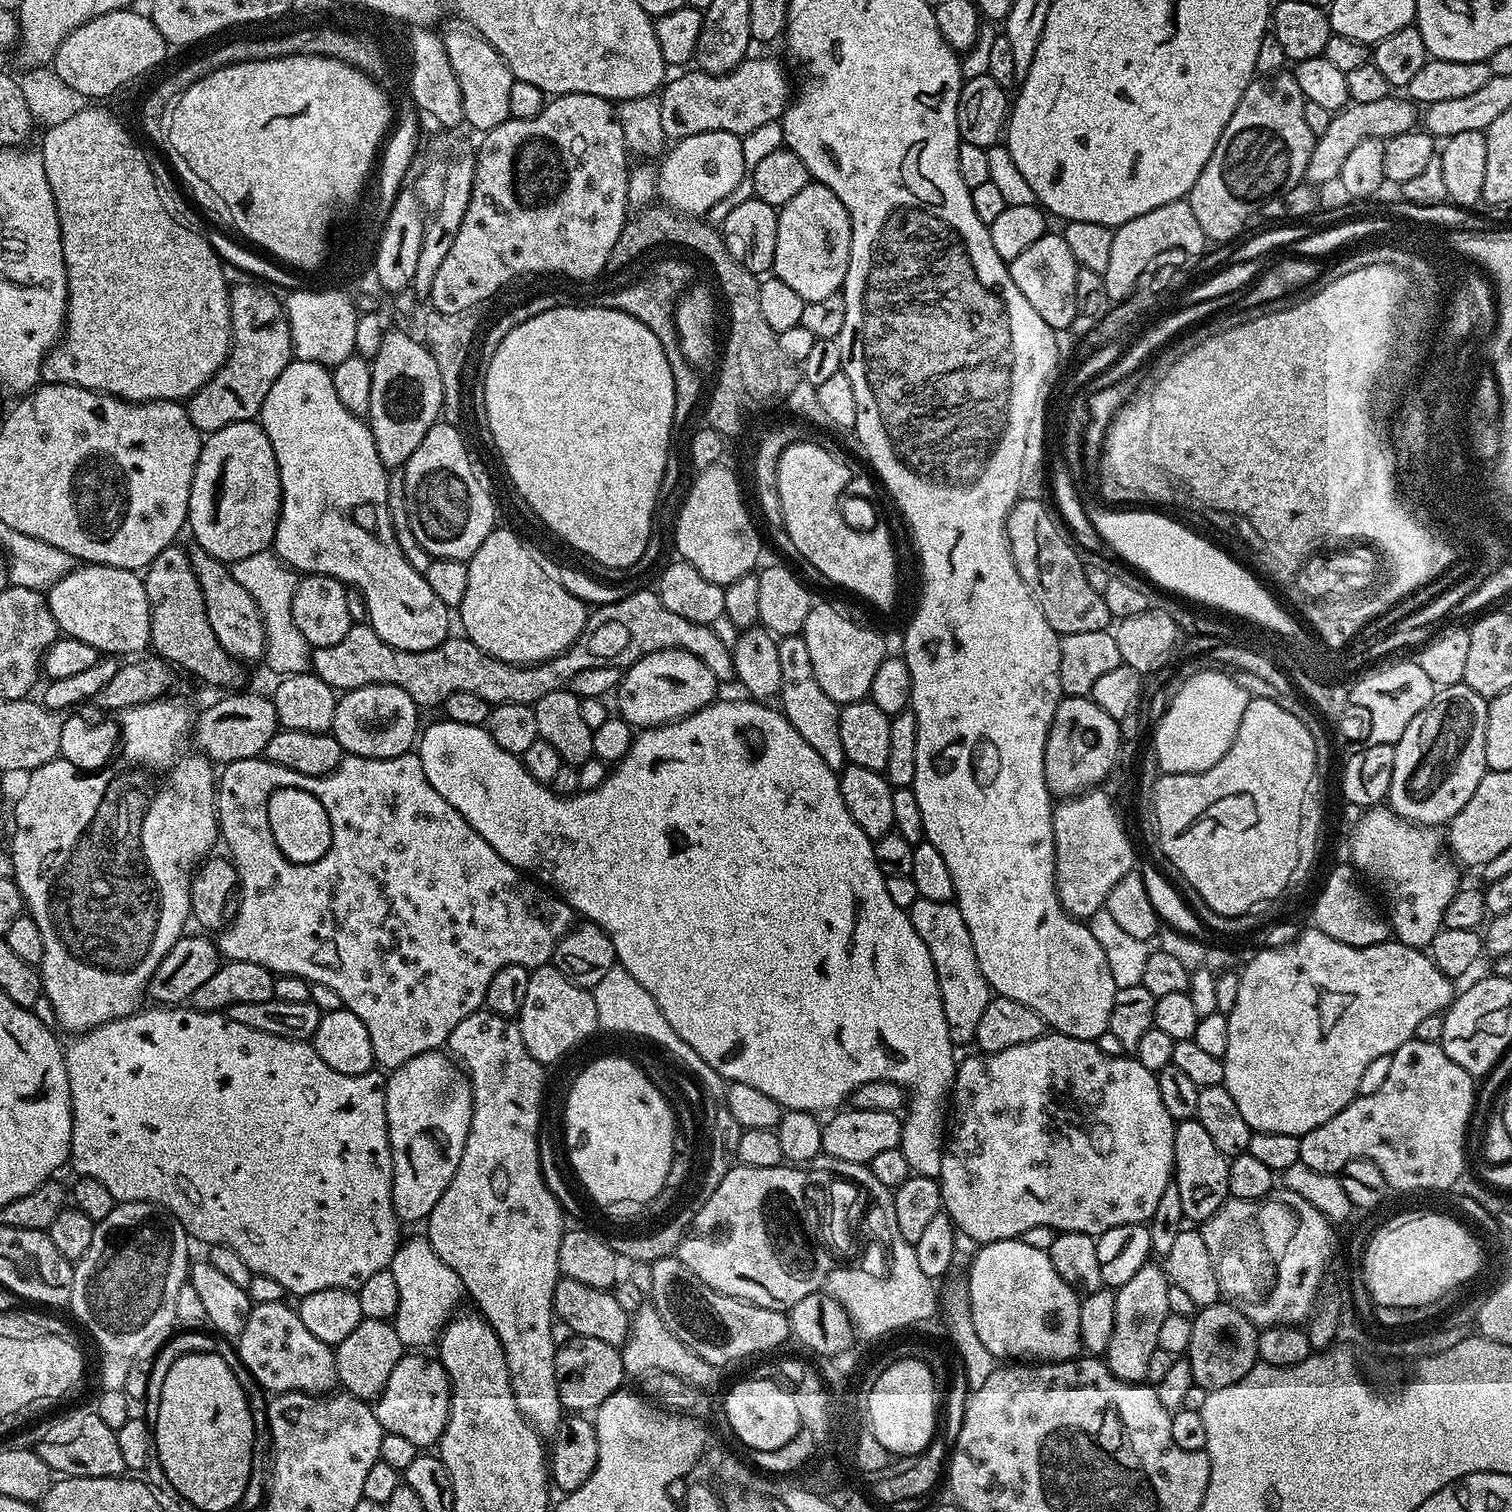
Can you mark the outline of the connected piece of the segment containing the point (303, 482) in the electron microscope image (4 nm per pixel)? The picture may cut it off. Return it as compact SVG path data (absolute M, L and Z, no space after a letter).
M294 358L286 366L286 370L282 370L282 374L278 374L274 386L270 386L270 391L266 394L266 402L262 402L258 423L264 429L266 438L270 438L270 446L274 446L274 462L278 462L278 478L282 486L280 517L278 518L274 541L274 551L280 557L281 562L287 564L297 574L329 576L342 581L349 589L355 590L357 588L360 591L361 598L364 599L364 608L368 611L367 623L371 624L372 629L378 634L378 638L382 638L382 642L386 642L398 650L421 652L422 650L430 650L442 643L443 640L449 639L448 616L450 616L450 609L434 595L434 590L430 590L430 582L426 582L424 573L414 570L414 566L410 566L410 562L406 562L406 554L402 554L402 550L396 541L396 531L392 525L390 510L388 509L388 478L390 472L389 469L384 467L381 458L378 456L374 434L361 417L355 416L353 412L346 410L346 406L342 406L342 398L338 398L338 390L334 390L331 371L318 362Z

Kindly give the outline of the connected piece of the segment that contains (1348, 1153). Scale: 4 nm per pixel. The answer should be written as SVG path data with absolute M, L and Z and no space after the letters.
M1413 1038L1405 1042L1397 1052L1392 1053L1391 1057L1390 1074L1386 1074L1386 1082L1382 1082L1382 1086L1378 1086L1378 1090L1374 1090L1374 1094L1357 1095L1356 1099L1351 1100L1341 1112L1334 1114L1334 1118L1330 1118L1330 1122L1322 1122L1322 1126L1318 1126L1300 1137L1300 1163L1310 1166L1310 1170L1318 1170L1322 1174L1340 1174L1351 1160L1365 1158L1378 1166L1389 1189L1397 1188L1400 1192L1440 1192L1442 1190L1444 1192L1450 1188L1458 1174L1466 1171L1464 1135L1468 1132L1468 1119L1472 1116L1474 1078L1469 1072L1462 1070L1462 1066L1458 1066L1458 1062L1446 1058L1446 1050L1442 1050L1437 1042L1422 1042Z

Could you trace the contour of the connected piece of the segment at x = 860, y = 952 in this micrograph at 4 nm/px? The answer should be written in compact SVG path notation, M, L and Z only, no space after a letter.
M717 698L702 710L698 710L686 718L673 720L670 724L661 724L659 728L645 728L637 731L632 745L629 747L629 752L609 771L602 786L589 792L579 791L575 796L570 797L559 796L552 791L549 785L536 783L535 778L525 770L523 759L499 748L494 742L494 738L488 733L487 727L484 726L465 726L463 722L439 718L440 720L434 721L428 729L425 727L419 733L418 755L422 762L422 770L426 770L426 778L430 778L430 786L434 786L434 790L438 790L438 794L442 794L442 798L446 798L446 802L450 802L450 806L454 806L454 810L458 810L458 814L462 814L462 818L466 818L466 822L470 822L473 830L482 834L482 838L486 838L486 842L490 846L494 846L494 850L498 854L502 854L502 858L506 858L506 862L510 862L510 866L514 866L517 873L527 874L539 881L541 885L547 886L553 893L558 894L559 899L564 900L572 907L573 913L580 915L581 912L584 915L581 917L587 923L598 925L608 935L610 942L614 942L617 965L627 970L630 978L634 978L634 982L638 982L638 986L642 986L642 990L646 990L646 994L650 994L650 998L654 998L654 1002L658 1002L658 1010L662 1010L666 1022L670 1022L670 1026L674 1026L674 1034L678 1034L678 1038L682 1038L682 1042L686 1042L686 1046L690 1046L690 1050L694 1050L694 1054L698 1054L698 1058L702 1058L702 1062L706 1062L706 1066L716 1070L727 1082L754 1086L754 1090L762 1090L762 1094L774 1098L774 1102L778 1102L781 1109L802 1110L817 1114L839 1109L843 1105L840 1103L843 1100L845 1103L859 1084L875 1080L889 1080L895 1084L901 1084L906 1089L907 1096L906 1111L903 1113L900 1125L899 1148L906 1154L906 1162L910 1162L915 1175L939 1177L946 1143L946 1113L950 1108L950 1089L956 1079L958 1056L952 1053L954 1045L950 1038L950 1030L946 1026L946 1010L942 1010L942 994L938 990L934 962L930 962L930 950L926 950L926 942L922 942L922 938L918 938L918 930L914 930L907 911L896 906L886 892L885 876L882 874L882 870L878 870L878 862L874 858L872 849L874 841L866 834L862 834L858 822L854 822L854 818L850 818L850 810L846 810L846 802L842 802L842 790L837 772L830 770L830 766L826 766L826 762L822 762L822 757L806 743L802 734L798 734L798 730L794 730L794 726L790 726L790 722L779 707L768 708L772 706L759 700L743 699L723 700L723 698Z

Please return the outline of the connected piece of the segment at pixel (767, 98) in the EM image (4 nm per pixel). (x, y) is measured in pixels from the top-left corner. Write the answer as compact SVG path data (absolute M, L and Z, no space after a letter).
M754 56L721 76L693 70L673 80L671 77L658 96L665 137L675 142L694 134L725 132L743 138L756 132L758 126L777 123L789 106L794 88L788 85L788 76L778 61Z

